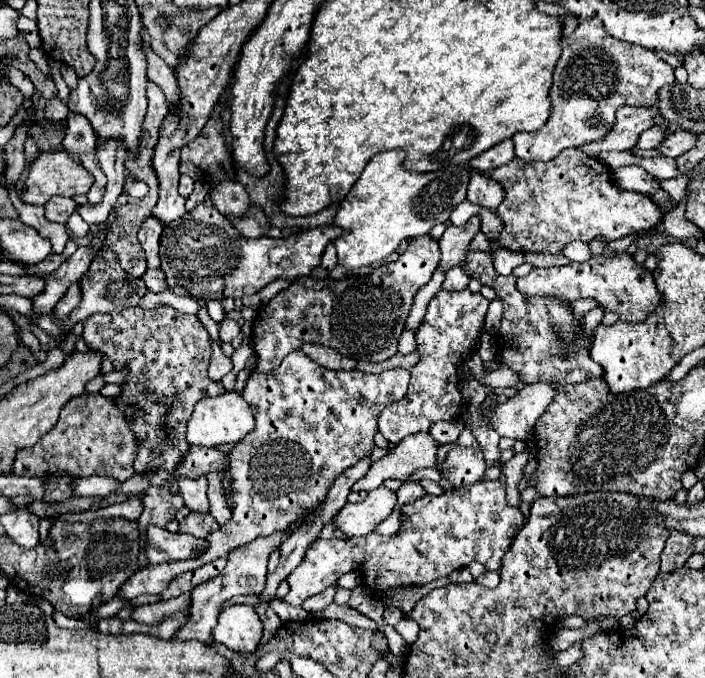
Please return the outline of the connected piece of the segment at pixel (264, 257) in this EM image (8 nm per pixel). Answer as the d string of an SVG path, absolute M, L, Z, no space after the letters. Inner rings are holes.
M198 204L192 212L186 212L186 216L182 216L180 220L168 224L162 232L162 240L160 240L160 258L162 258L162 272L166 274L166 282L174 288L174 286L182 286L188 290L188 294L192 298L202 298L202 300L226 300L226 298L242 298L244 294L256 294L258 290L262 290L266 284L278 280L278 278L286 278L286 280L294 280L300 276L310 276L316 268L320 268L322 262L322 254L328 242L334 242L338 236L342 236L344 230L338 226L318 226L312 230L302 230L290 238L244 238L240 236L232 224L228 222L226 216L220 216L220 212L216 212L216 208L206 206L206 204ZM282 244L290 244L294 248L298 248L298 256L288 258L280 264L272 264L268 260L268 250L274 246L282 246Z

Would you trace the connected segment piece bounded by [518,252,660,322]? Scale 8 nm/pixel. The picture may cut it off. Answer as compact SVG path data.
M624 252L616 254L612 258L590 258L584 264L572 262L568 266L554 266L546 270L532 270L528 276L518 278L520 292L524 294L536 294L536 296L558 296L564 302L574 302L578 298L596 298L600 306L604 306L608 312L616 312L620 318L628 322L640 322L646 320L648 314L652 314L660 302L660 294L654 286L652 272L644 270L634 258Z

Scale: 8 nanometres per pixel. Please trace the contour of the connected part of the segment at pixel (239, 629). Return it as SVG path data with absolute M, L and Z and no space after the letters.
M230 606L220 612L212 638L216 644L224 644L232 652L254 652L262 638L260 616L256 616L252 606Z

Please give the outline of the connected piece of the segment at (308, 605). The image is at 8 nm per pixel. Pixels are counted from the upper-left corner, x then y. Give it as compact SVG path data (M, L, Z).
M334 586L326 588L324 592L320 592L320 594L316 594L316 596L310 596L310 598L302 604L302 608L304 608L306 612L320 612L320 610L324 610L332 600L334 600Z

